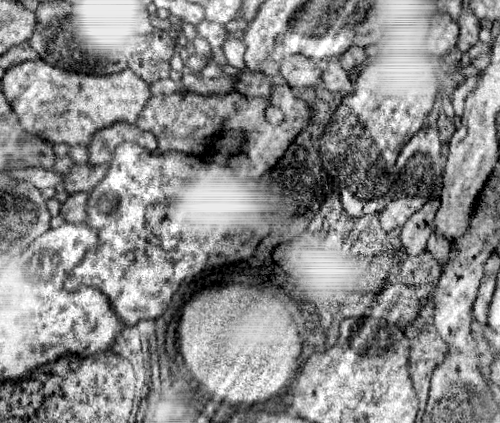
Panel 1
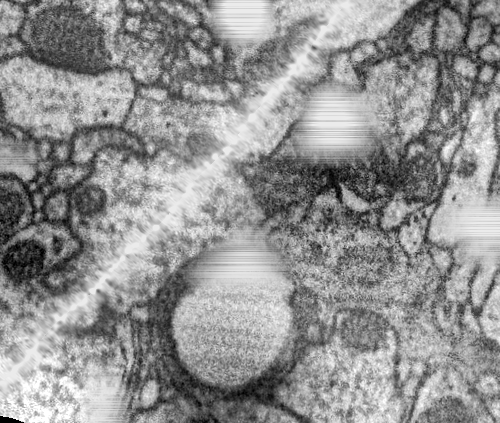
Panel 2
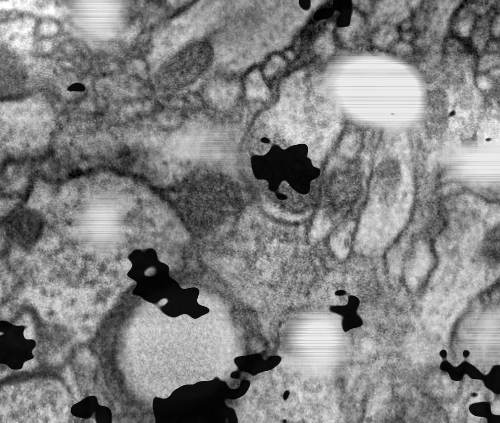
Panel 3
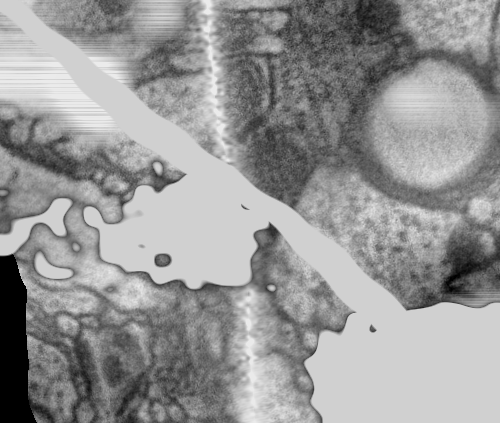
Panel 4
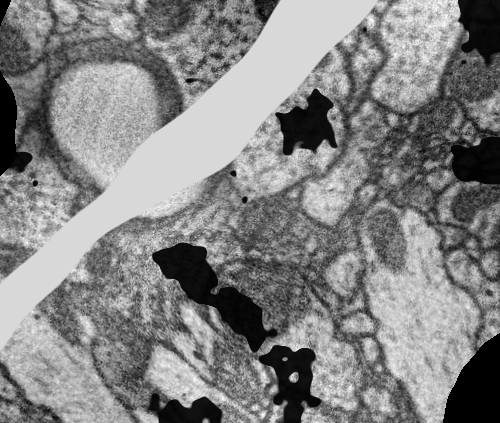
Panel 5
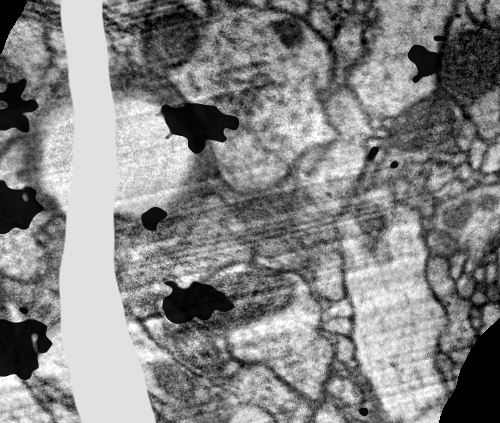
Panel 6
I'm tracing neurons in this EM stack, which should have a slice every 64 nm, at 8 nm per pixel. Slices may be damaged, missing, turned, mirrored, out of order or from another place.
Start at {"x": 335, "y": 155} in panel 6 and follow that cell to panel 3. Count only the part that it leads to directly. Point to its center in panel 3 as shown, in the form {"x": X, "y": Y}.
{"x": 166, "y": 157}

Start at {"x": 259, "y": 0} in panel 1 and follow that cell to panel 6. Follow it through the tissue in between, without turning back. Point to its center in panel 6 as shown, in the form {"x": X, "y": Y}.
{"x": 438, "y": 244}

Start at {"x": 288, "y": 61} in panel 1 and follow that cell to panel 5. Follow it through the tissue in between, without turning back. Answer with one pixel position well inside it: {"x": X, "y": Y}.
{"x": 342, "y": 275}

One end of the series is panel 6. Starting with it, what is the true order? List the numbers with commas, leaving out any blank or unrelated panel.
6, 5, 4, 3, 2, 1

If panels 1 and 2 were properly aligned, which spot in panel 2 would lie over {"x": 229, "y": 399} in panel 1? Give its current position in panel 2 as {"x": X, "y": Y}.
{"x": 219, "y": 385}

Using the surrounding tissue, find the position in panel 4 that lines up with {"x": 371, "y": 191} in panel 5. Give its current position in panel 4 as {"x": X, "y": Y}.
{"x": 214, "y": 294}

